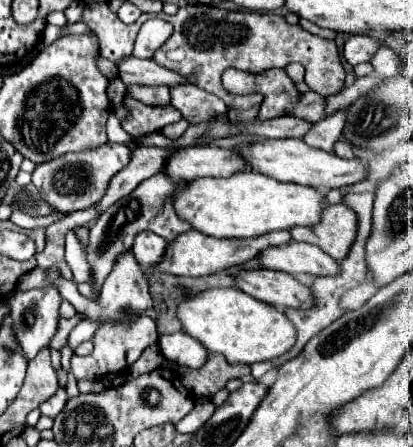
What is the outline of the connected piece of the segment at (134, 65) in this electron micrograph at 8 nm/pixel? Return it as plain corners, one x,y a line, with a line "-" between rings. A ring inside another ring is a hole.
130,55
128,59
120,59
118,77
126,85
138,83
138,85
168,85
168,87
174,87
178,83
188,83
188,79
184,79
176,71
164,69
164,67
156,65
152,59
146,59
146,61
136,59
134,55

